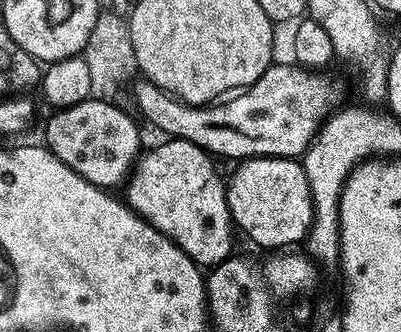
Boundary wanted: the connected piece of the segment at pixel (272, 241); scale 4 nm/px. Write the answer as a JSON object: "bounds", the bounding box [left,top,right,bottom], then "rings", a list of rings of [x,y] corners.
{"bounds":[227,158,312,248],"rings":[[[245,158],[227,179],[228,207],[232,213],[232,221],[248,233],[252,242],[260,246],[276,246],[272,248],[292,248],[295,242],[303,243],[312,227],[312,196],[310,184],[306,180],[303,165],[294,158]]]}

